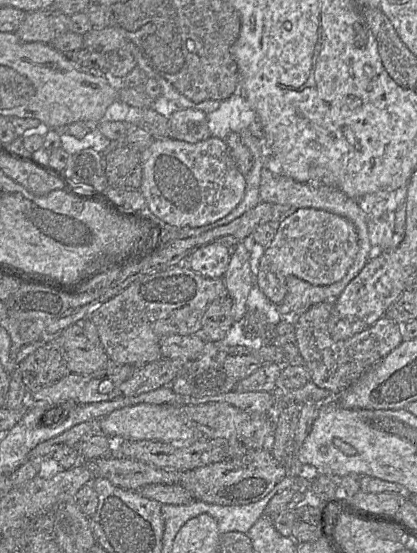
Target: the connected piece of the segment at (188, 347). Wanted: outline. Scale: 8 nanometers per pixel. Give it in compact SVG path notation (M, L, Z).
M171 334L160 340L162 357L175 360L194 360L203 352L206 341L199 335Z

